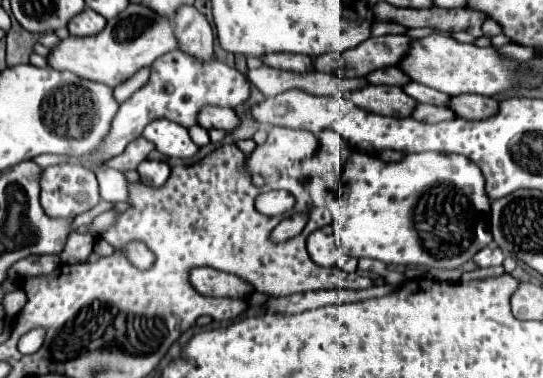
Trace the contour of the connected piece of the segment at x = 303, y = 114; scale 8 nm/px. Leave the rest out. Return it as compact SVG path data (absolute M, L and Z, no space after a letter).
M287 90L273 98L265 98L265 102L251 108L251 116L267 126L285 126L285 128L303 128L309 132L321 132L329 128L337 118L345 116L351 104L345 98L333 96L313 96L303 90Z

